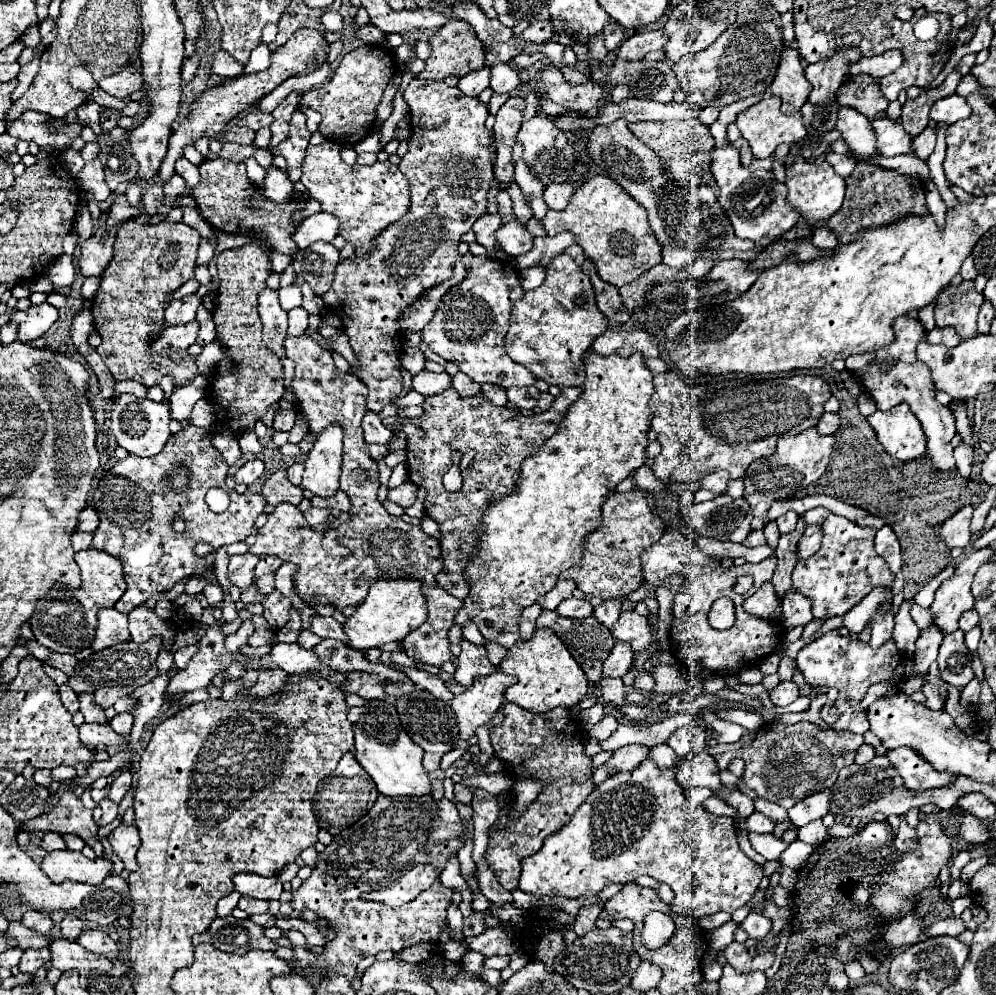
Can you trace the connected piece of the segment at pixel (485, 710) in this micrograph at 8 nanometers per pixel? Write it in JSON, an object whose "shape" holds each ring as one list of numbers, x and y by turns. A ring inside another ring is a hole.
{"shape":[[496,671,488,677,474,679,474,683,452,699,452,709,458,719,462,739,470,739,474,731,492,721,498,707,504,703,504,691,516,683,516,677]]}

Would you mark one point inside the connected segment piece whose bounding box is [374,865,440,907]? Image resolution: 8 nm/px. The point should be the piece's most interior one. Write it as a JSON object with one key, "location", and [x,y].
{"location":[413,882]}

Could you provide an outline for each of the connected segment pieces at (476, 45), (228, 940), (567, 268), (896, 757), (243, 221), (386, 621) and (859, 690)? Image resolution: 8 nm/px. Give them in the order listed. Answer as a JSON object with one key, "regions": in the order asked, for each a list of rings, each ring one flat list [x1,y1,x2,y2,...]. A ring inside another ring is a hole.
{"regions":[[[450,19,444,27,440,27,432,37,430,37,430,47,432,55,426,59,424,71,418,75,420,79,444,79,446,75,456,75,462,77,470,71,478,71,485,65,485,50,482,41,476,37,472,27,464,21]],[[232,915,216,917,210,927,208,935,212,945,226,953,246,953,252,949,260,951,274,951,276,943,264,937,264,927,252,923,250,919,236,919]],[[562,253,546,267,544,283,514,303,504,347,512,361,522,363,548,385,582,387,586,381,584,355,606,329,608,319,596,305,590,277,570,255]],[[898,747,888,751,890,763,898,769,900,777,904,779,906,787,912,791,924,791,930,787,948,787,948,783,956,781,956,775,944,775,926,759,920,759,918,751,912,751,910,747]],[[206,159,200,165,202,181,196,185,194,199,198,203,198,211,204,221,208,221,214,229,234,235,258,235,264,237,278,253,294,255,298,251,294,243,294,233,298,225,294,225,292,215,302,211,308,203,308,197,290,199,286,203,270,201,264,191,250,183,246,175,244,163,234,163,226,159]],[[402,579,402,581,376,581,370,585,368,597,356,605,352,617,344,623,344,633,348,635,348,645,358,651,368,651,384,643,402,641,410,631,418,629,426,621,426,603,420,589,420,581]],[[836,631,824,633,816,641,808,643,806,647,800,649,796,657,796,665,808,683,838,689,838,699,836,699,838,713,844,713,848,707,856,707,870,685,890,679,892,669,900,661,902,661,902,653,896,649,892,639,884,643,880,649,872,649,868,643,852,641,850,637,840,637]]]}

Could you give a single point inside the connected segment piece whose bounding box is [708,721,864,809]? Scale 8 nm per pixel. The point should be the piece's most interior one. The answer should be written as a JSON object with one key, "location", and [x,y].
{"location":[784,763]}

